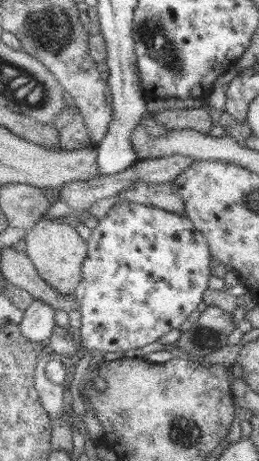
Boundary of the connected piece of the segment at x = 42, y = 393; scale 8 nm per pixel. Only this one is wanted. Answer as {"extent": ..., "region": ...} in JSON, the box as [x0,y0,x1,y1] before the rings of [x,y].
{"extent":[34,348,64,425],"region":[[[46,348],[46,351],[40,354],[40,357],[38,358],[38,366],[34,375],[34,380],[35,380],[34,387],[37,389],[40,401],[42,402],[42,407],[46,409],[46,413],[49,415],[49,418],[52,421],[52,425],[53,425],[53,420],[56,420],[58,416],[64,416],[64,411],[63,411],[64,388],[61,385],[49,381],[49,379],[45,377],[45,365],[53,357],[55,356],[52,355]]]}

